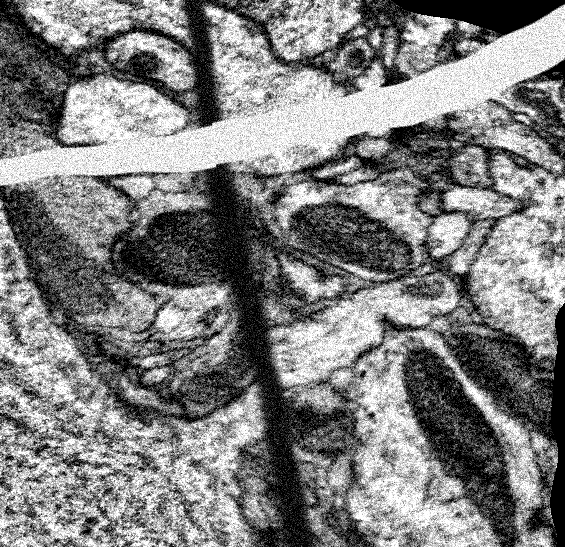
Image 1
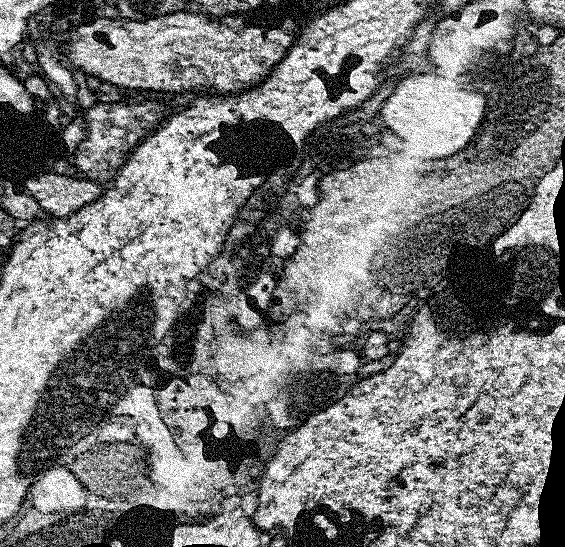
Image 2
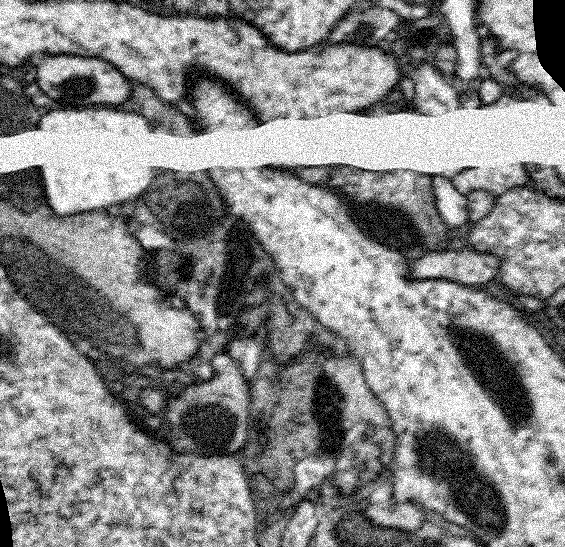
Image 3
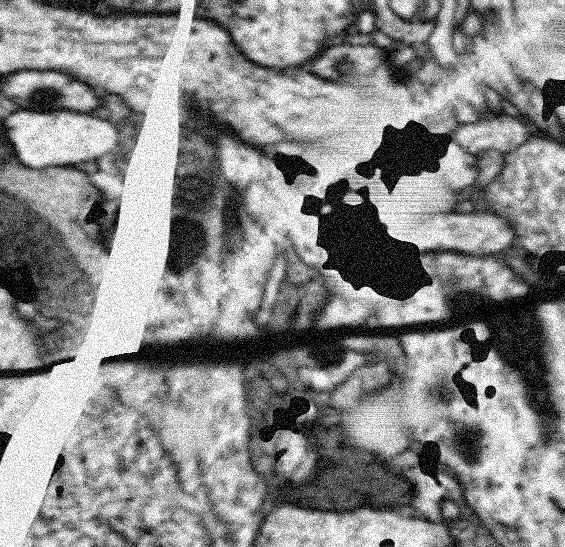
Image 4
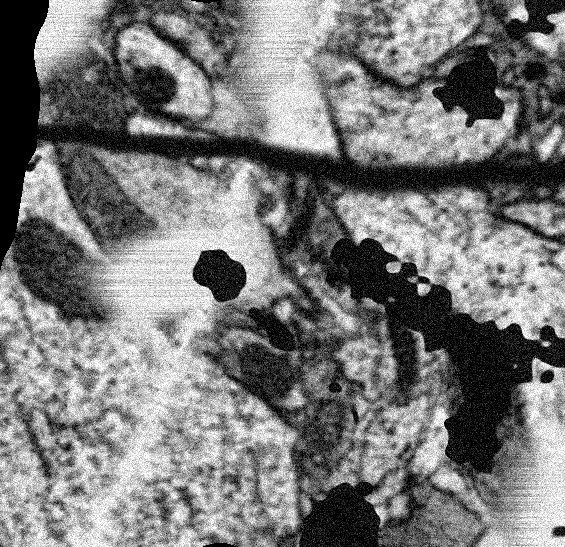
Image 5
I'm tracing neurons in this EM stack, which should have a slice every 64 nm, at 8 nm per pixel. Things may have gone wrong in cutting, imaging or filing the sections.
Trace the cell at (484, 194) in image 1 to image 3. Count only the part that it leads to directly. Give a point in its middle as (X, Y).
(495, 177)

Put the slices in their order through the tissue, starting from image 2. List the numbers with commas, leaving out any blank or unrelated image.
2, 5, 3, 4, 1

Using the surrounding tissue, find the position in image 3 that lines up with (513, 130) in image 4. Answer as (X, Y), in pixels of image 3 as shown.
(507, 173)

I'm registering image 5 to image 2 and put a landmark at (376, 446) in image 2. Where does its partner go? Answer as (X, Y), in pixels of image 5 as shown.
(174, 431)

